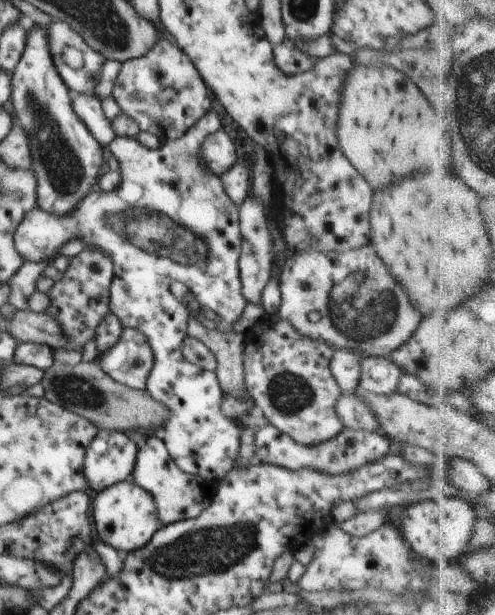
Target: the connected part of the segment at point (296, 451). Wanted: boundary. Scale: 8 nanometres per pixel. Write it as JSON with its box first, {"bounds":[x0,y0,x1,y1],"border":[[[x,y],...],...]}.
{"bounds":[254,426,395,474],"border":[[[264,426],[254,437],[256,461],[269,466],[279,466],[293,471],[313,470],[323,474],[350,474],[368,463],[373,463],[389,455],[395,446],[381,432],[366,432],[343,428],[333,439],[314,446],[297,443],[290,435],[275,426]]]}

